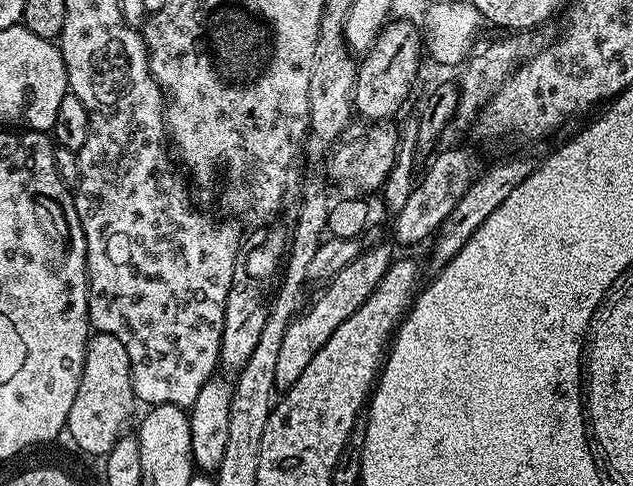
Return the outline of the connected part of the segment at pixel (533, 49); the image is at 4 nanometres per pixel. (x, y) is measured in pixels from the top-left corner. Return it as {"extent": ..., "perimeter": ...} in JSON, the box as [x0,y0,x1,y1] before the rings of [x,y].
{"extent":[454,27,553,129],"perimeter":[[[541,27],[537,30],[517,31],[502,37],[485,49],[480,48],[464,62],[460,70],[461,77],[457,80],[458,107],[455,112],[454,126],[461,129],[467,128],[479,116],[479,110],[487,105],[488,100],[496,93],[507,78],[519,68],[524,61],[535,58],[537,54],[548,48],[553,40],[553,33],[550,28]]]}

